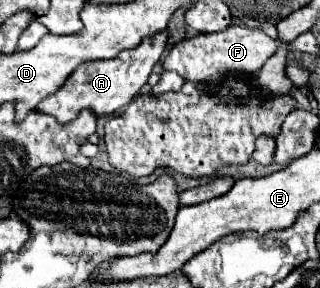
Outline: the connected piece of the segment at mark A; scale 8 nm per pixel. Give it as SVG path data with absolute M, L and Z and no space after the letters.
M161 31L155 37L147 37L143 39L143 43L137 49L127 49L121 51L117 57L113 59L97 59L97 61L87 61L83 65L79 65L63 83L63 87L59 87L59 91L51 93L47 99L43 99L35 111L43 113L43 115L51 115L55 117L59 123L69 123L73 121L79 111L83 109L91 109L95 113L95 117L107 117L113 115L117 109L125 107L127 103L131 103L133 97L139 95L141 87L147 83L149 73L153 69L153 65L159 61L161 53L165 51L167 45L167 31Z

